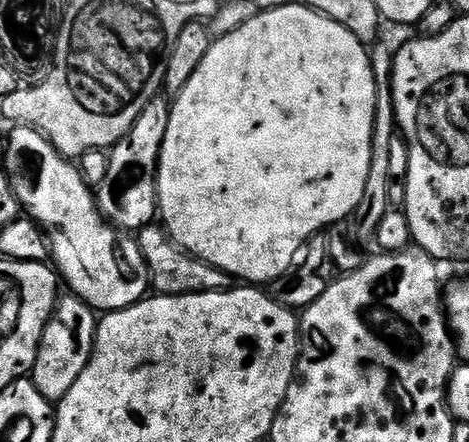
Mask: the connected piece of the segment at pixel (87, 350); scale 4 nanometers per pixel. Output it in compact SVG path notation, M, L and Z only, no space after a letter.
M62 298L58 302L57 310L49 320L31 372L35 389L39 389L39 393L43 393L43 397L50 401L60 401L67 389L71 389L71 385L79 381L79 373L83 373L87 361L93 355L93 342L97 336L99 319L93 308L87 306L82 299L68 298Z

